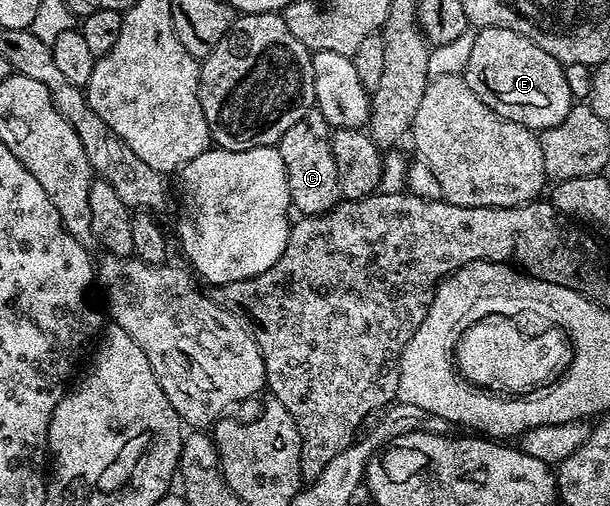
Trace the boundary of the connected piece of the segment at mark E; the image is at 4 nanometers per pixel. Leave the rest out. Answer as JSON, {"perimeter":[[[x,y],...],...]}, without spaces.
{"perimeter":[[[504,27],[478,29],[473,39],[464,76],[468,87],[472,87],[496,115],[535,131],[556,127],[556,123],[568,115],[572,98],[566,71],[548,51],[536,47],[532,39],[524,39],[524,35],[516,35],[516,31]]]}

